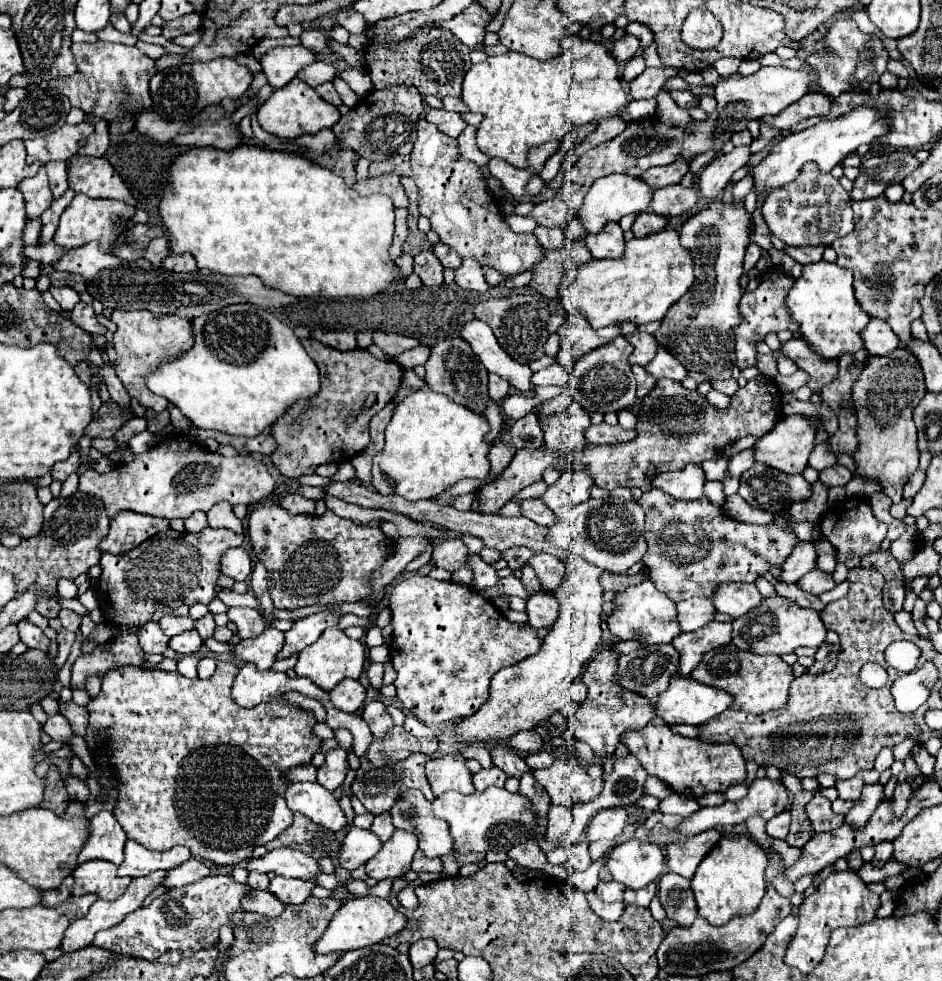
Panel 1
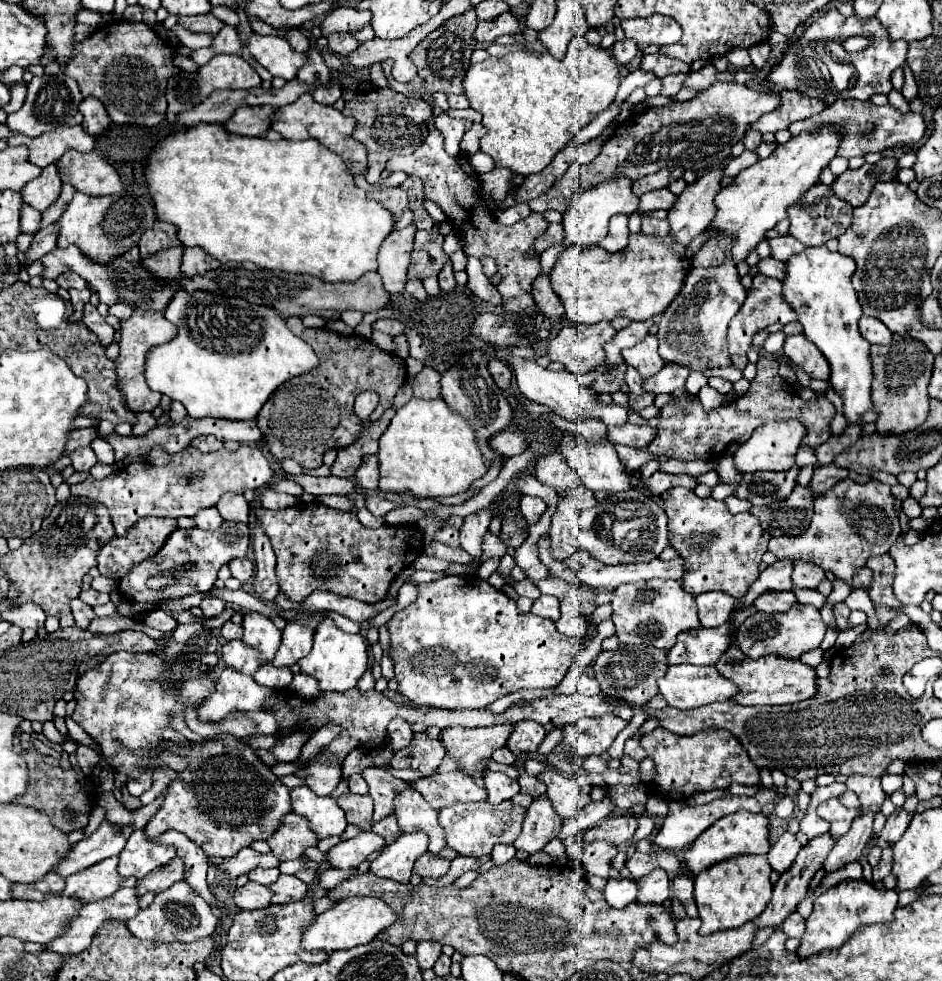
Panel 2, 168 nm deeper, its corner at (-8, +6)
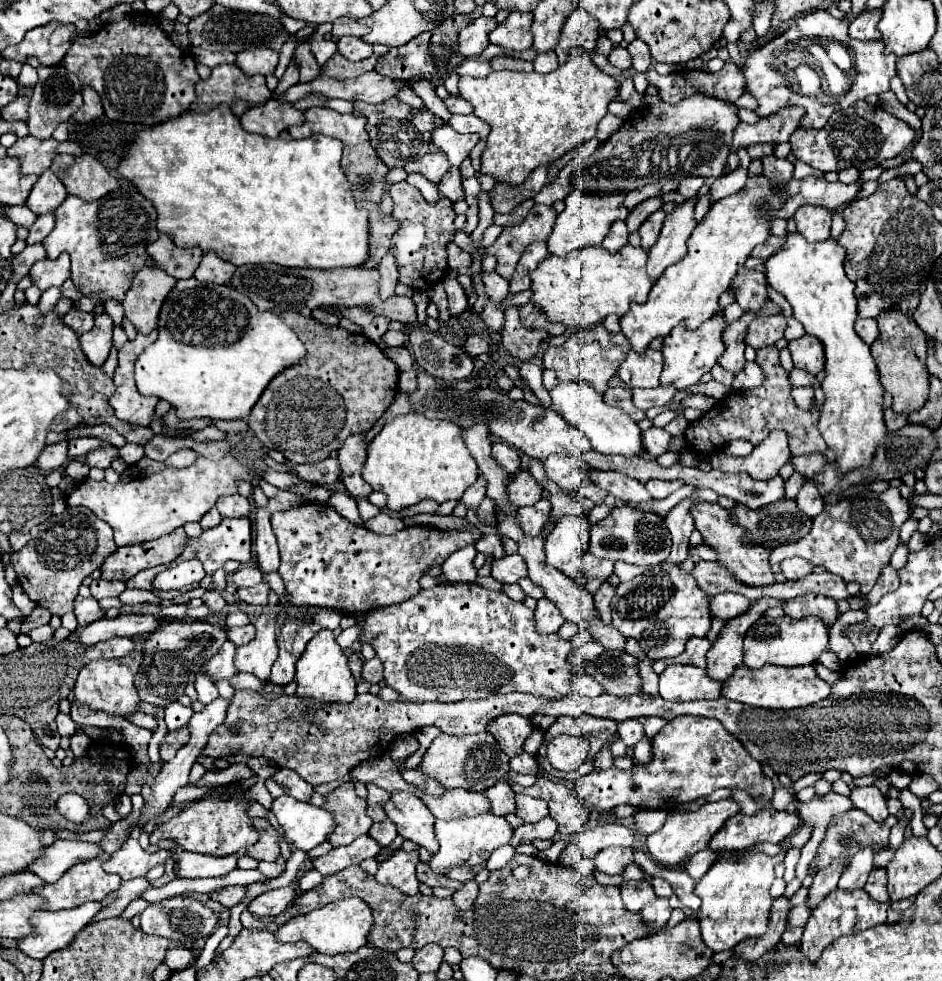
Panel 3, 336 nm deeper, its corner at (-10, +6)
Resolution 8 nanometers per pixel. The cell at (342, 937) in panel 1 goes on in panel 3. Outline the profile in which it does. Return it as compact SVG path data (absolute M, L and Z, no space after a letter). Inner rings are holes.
M345 897L341 901L333 901L317 911L293 917L285 925L281 925L279 931L275 931L275 935L277 935L277 941L281 941L281 943L305 941L313 949L317 949L317 953L337 955L337 953L357 951L359 947L367 945L367 935L371 929L373 929L373 911L369 911L369 905L357 897Z

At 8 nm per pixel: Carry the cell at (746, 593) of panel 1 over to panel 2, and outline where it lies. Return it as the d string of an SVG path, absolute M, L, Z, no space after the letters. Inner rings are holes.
M783 591L783 593L763 593L759 601L755 601L757 611L763 613L785 613L797 603L797 597L793 591Z

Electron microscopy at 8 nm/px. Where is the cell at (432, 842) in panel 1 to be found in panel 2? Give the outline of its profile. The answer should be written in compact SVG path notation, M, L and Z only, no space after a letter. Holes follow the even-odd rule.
M407 787L403 793L399 793L395 797L393 807L395 807L393 813L397 817L401 831L427 833L431 853L439 853L445 847L443 829L439 829L439 823L437 823L437 811L431 809L431 805L427 805L427 801L423 801L421 793Z

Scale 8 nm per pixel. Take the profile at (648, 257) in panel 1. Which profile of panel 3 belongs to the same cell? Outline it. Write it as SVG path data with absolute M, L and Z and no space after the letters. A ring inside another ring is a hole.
M625 245L621 251L617 253L609 253L603 247L583 247L579 251L573 251L565 257L557 257L557 255L549 255L545 261L541 261L541 265L531 273L533 279L533 297L531 301L551 319L557 323L563 323L571 329L589 329L597 323L601 323L607 315L615 313L617 317L625 315L633 303L645 303L649 289L653 287L653 279L645 273L645 265L647 265L647 251L643 247L633 247L633 245Z

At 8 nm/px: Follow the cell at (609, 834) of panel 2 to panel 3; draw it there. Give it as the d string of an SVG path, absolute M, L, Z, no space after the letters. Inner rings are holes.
M621 823L597 825L577 835L577 845L583 857L595 857L601 849L611 847L611 845L633 847L633 843L635 843L635 831Z

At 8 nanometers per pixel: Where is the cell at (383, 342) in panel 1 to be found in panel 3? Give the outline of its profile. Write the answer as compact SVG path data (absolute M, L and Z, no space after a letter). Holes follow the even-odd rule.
M353 307L353 309L339 309L341 311L341 315L343 317L349 317L353 323L357 323L361 329L363 329L363 333L371 339L371 341L379 341L383 335L385 335L385 331L389 329L389 319L385 319L385 317L375 317L371 311L367 311L367 309L357 309L357 307Z

